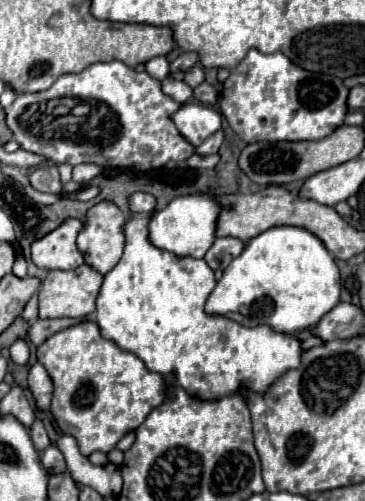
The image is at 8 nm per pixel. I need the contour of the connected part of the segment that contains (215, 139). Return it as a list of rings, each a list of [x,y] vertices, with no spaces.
[[[219,130],[219,132],[215,132],[211,138],[207,138],[207,140],[205,140],[205,142],[197,148],[197,152],[199,152],[201,156],[207,156],[207,154],[217,154],[219,146],[223,144],[223,140],[225,140],[223,130]]]

